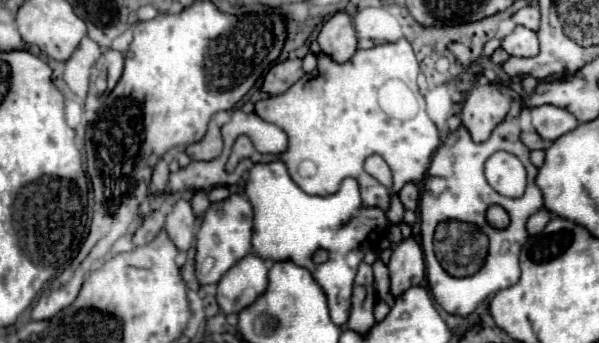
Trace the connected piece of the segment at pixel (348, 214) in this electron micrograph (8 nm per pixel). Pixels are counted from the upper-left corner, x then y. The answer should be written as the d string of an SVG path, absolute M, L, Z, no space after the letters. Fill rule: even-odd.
M268 162L268 164L254 164L254 168L248 174L246 182L246 196L254 208L254 228L252 228L252 246L258 248L258 256L264 260L292 260L298 266L304 266L312 272L314 280L322 286L322 290L328 296L330 316L336 326L344 326L350 314L352 304L352 282L356 276L356 268L364 258L364 252L372 248L372 244L384 234L388 228L388 220L380 208L368 208L362 204L358 184L354 178L344 178L338 192L328 196L310 196L304 190L300 190L292 178L288 176L288 170L284 162ZM316 250L326 250L328 260L324 264L314 264L312 254Z

